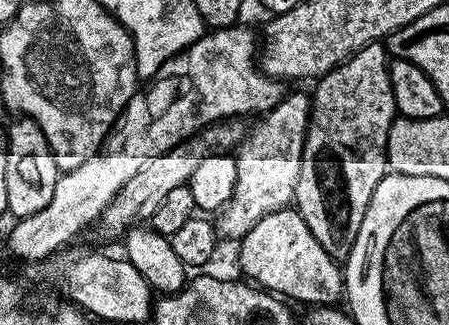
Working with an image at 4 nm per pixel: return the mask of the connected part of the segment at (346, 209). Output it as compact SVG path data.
M382 42L366 43L339 66L325 72L314 84L315 95L310 96L311 115L307 123L301 173L298 174L293 201L313 237L336 261L345 261L352 251L361 229L361 221L369 209L369 201L373 201L377 185L389 171L387 138L389 129L397 118L397 91L396 88L395 91L391 88L387 59L389 60L389 51Z

